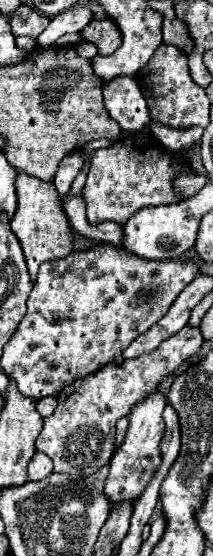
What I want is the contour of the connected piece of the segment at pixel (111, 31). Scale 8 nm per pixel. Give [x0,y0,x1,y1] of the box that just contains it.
[81,19,121,55]

